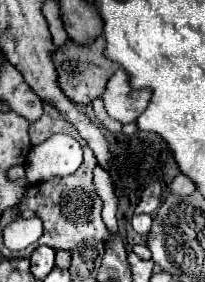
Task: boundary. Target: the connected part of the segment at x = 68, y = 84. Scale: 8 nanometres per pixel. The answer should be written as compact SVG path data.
M98 38L92 46L76 46L76 44L68 44L66 48L62 48L62 50L56 50L54 52L54 64L56 64L56 70L58 70L58 74L60 74L60 84L62 84L62 90L64 90L64 94L72 100L72 102L76 102L76 104L80 104L80 106L84 106L84 104L90 104L92 100L96 100L96 98L92 98L92 94L96 92L96 88L94 86L90 86L90 84L104 84L104 90L106 90L106 82L112 78L112 74L118 70L118 64L114 62L114 60L110 60L110 58L106 58L104 56L104 48L106 48L106 40L104 38Z

